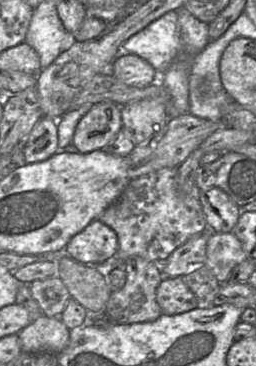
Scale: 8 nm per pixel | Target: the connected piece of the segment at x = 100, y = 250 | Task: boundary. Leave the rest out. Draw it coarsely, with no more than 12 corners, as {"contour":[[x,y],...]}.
{"contour":[[98,219],[64,249],[91,266],[122,266],[116,233]]}

